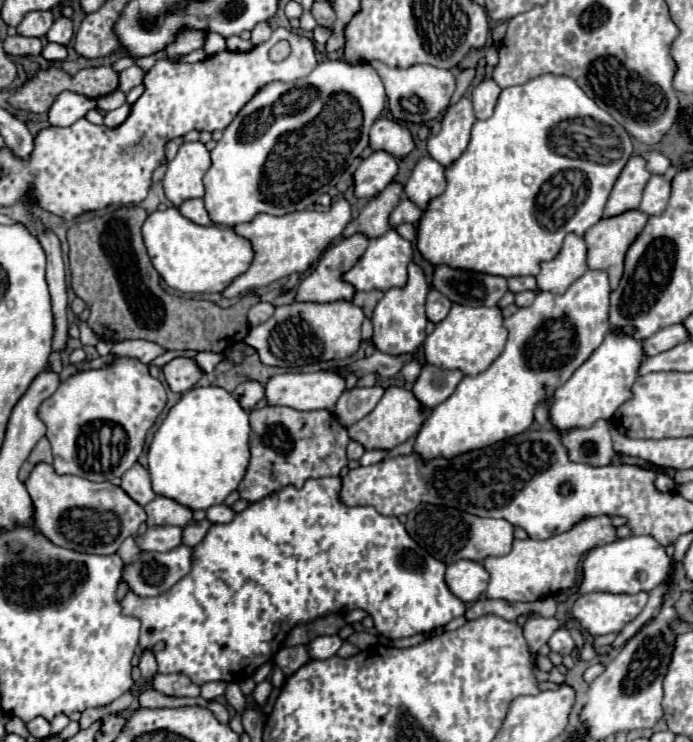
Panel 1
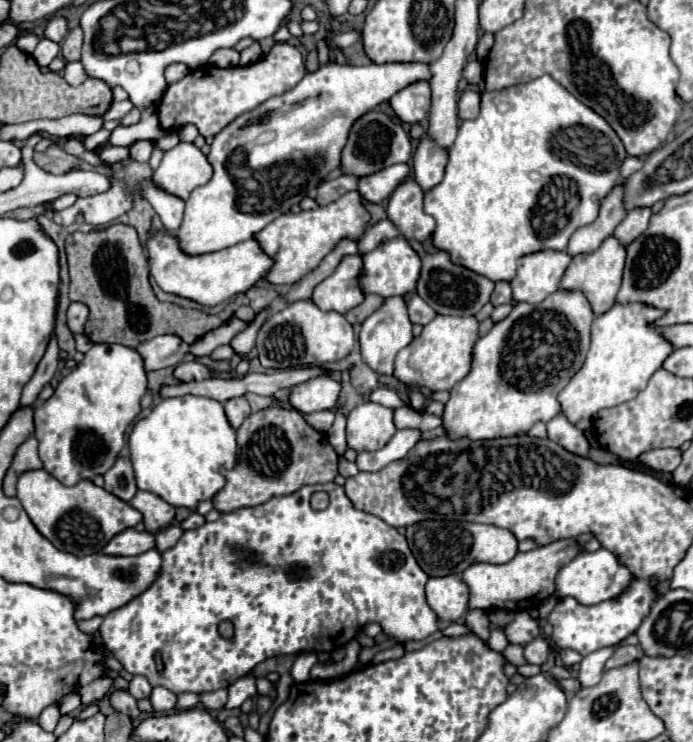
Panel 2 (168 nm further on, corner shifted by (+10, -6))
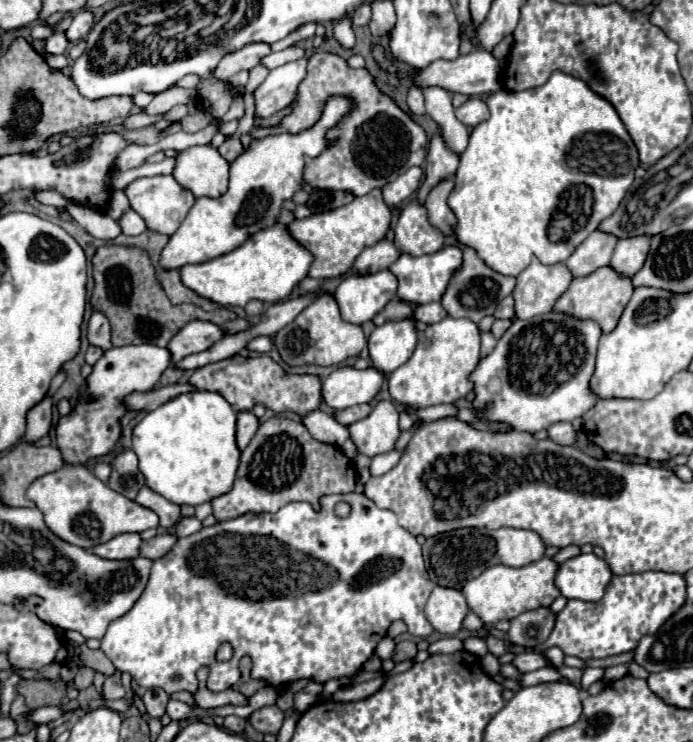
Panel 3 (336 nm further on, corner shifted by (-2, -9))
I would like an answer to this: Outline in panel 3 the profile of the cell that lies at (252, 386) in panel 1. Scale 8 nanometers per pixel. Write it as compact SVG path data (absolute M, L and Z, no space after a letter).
M242 411L238 413L238 421L236 421L236 445L240 451L244 451L244 447L252 441L254 433L258 431L260 421L256 419L256 415L252 411Z

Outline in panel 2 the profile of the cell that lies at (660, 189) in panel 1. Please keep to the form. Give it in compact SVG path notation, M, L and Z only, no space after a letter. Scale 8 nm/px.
M642 206L642 208L632 208L626 218L618 224L618 228L614 230L616 238L622 242L622 244L630 244L636 236L640 236L646 228L648 228L648 220L652 216L652 210Z

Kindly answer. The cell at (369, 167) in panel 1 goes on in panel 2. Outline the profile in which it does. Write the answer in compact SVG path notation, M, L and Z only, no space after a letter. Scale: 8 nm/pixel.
M408 164L388 166L384 170L380 170L380 172L362 176L358 180L358 192L360 192L362 200L378 204L384 198L388 198L394 192L394 188L408 178L408 174L410 174Z

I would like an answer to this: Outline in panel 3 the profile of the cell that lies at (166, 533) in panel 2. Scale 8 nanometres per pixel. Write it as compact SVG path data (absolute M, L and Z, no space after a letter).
M156 535L150 541L144 541L140 545L140 557L146 559L160 559L162 555L166 555L172 549L172 543L176 543L176 535Z

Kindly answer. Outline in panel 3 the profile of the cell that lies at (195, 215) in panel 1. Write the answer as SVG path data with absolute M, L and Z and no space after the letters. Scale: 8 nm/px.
M172 175L136 179L132 185L128 185L126 195L130 199L132 209L146 221L146 227L150 231L156 231L162 235L172 235L176 231L176 227L180 227L180 223L184 221L184 217L188 215L188 211L192 209L194 201L196 201L194 195L186 187L182 187Z

